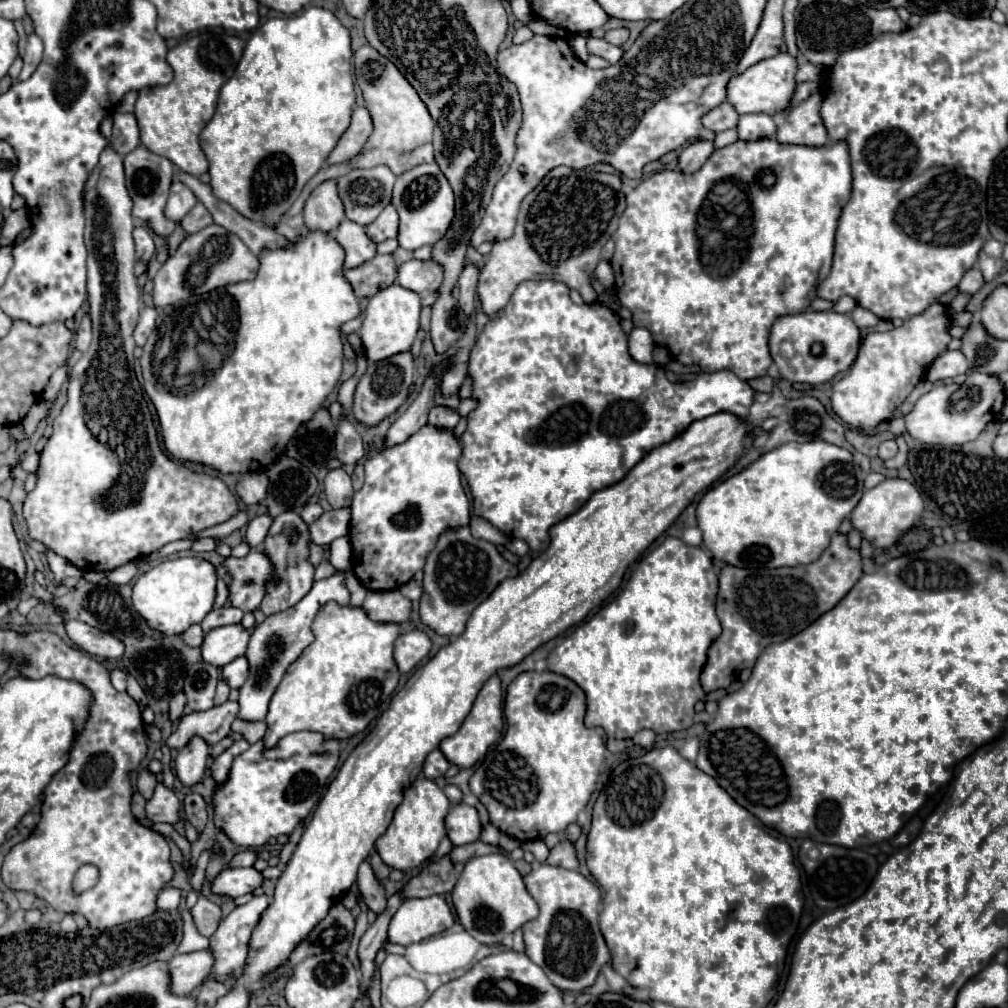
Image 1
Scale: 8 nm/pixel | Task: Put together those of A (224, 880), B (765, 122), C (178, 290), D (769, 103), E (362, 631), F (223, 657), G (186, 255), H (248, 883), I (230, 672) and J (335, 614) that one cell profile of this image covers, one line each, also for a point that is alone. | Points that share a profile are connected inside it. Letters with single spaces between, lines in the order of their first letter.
A H
B
C G
D
E J
F
I

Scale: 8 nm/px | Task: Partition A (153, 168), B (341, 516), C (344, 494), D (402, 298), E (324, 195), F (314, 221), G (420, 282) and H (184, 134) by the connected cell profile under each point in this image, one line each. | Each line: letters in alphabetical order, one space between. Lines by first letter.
A
B
C
D
E F
G
H

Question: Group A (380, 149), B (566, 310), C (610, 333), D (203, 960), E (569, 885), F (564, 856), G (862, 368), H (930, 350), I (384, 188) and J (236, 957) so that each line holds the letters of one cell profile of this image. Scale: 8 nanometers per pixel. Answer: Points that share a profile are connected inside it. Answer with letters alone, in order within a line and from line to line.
A
B C
D
E
F
G H
I
J

